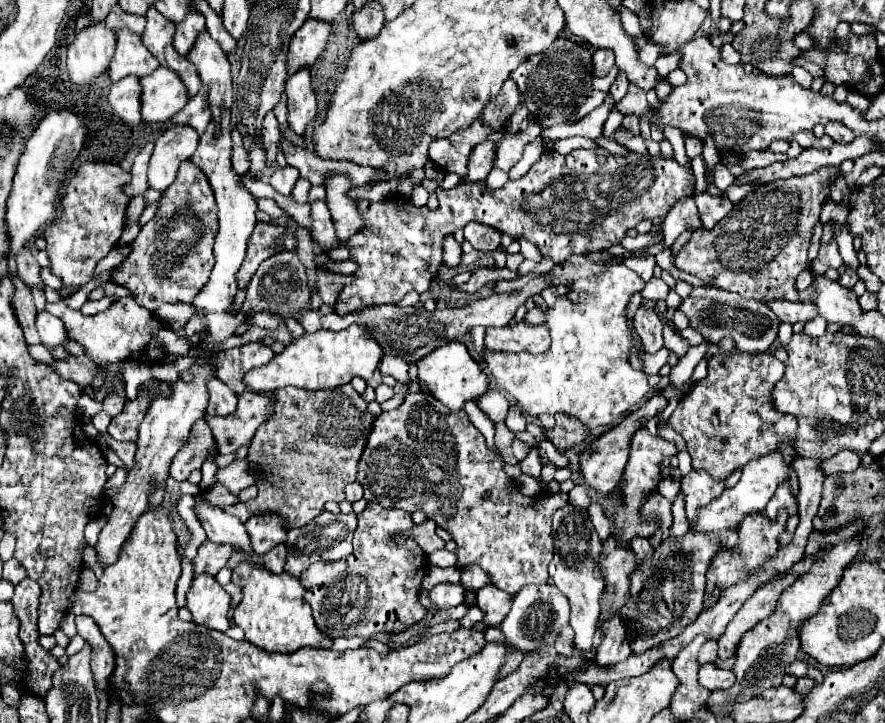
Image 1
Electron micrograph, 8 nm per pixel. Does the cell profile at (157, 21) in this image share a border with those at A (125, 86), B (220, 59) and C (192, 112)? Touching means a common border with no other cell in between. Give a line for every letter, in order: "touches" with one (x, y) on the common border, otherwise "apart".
A: apart
B: apart
C: apart

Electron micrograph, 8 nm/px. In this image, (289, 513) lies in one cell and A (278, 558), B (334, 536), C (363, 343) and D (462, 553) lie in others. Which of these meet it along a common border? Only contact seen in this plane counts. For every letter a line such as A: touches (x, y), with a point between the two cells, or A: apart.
A: apart
B: touches (307, 523)
C: touches (307, 389)
D: touches (363, 449)

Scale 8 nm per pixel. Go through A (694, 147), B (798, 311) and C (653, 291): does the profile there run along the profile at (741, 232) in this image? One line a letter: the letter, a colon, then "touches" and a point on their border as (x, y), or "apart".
A: apart
B: touches (784, 299)
C: apart

